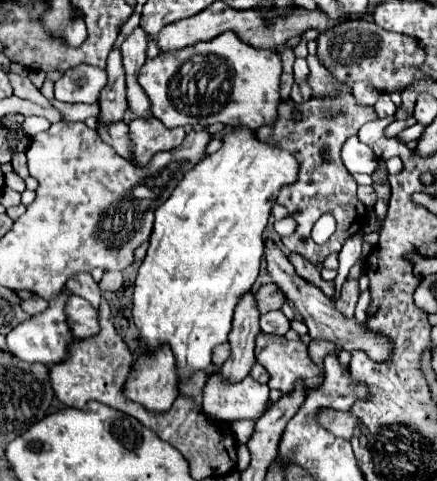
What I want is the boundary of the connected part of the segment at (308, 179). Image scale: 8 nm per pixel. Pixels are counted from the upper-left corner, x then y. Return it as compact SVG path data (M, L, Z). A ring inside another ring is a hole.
M343 85L341 91L341 103L345 107L343 117L333 117L333 115L323 115L323 103L319 103L319 99L309 99L301 105L295 105L303 117L301 121L293 121L291 119L291 109L293 105L289 103L281 103L279 105L279 119L273 125L261 127L257 131L257 139L261 143L269 143L273 147L285 149L289 153L293 153L293 157L299 161L299 173L297 173L297 181L291 185L285 185L283 189L279 189L277 195L277 203L287 207L289 215L297 221L297 229L293 235L283 237L283 245L289 251L301 253L303 257L307 257L313 265L321 265L325 261L327 255L337 253L343 245L343 241L357 233L359 229L363 229L363 221L367 215L367 209L359 203L359 215L357 215L357 183L353 181L353 177L349 175L349 171L345 169L345 165L341 163L339 151L341 145L357 135L359 127L365 125L367 121L377 119L373 107L365 107L365 105L357 105L351 97L351 87ZM331 211L337 217L337 231L331 235L331 239L323 245L317 245L311 239L311 229L315 225L315 221L325 213Z

